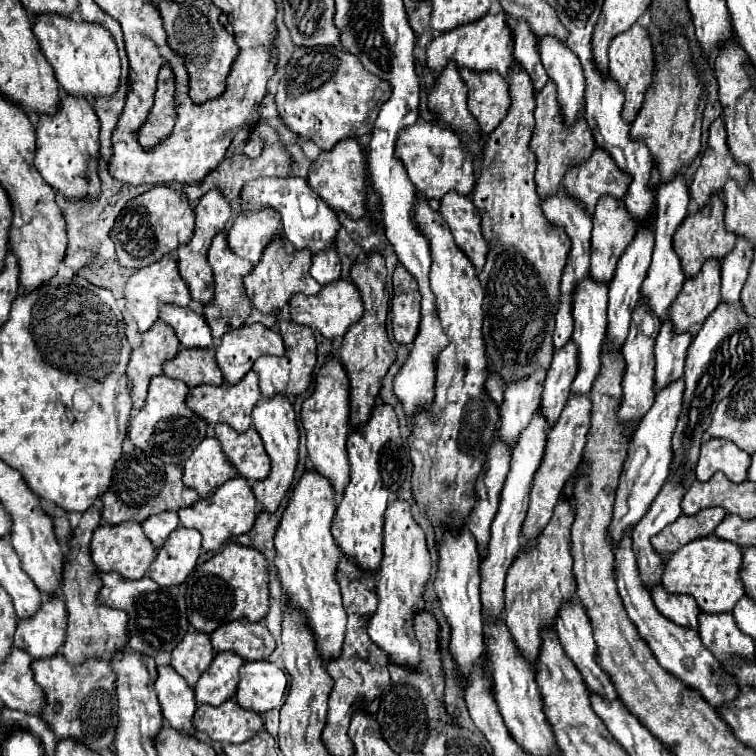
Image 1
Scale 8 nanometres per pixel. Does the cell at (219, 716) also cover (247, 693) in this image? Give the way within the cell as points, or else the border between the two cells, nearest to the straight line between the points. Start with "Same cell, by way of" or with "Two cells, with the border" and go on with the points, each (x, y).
Two cells, with the border (235, 698), (237, 704), (240, 705), (241, 708), (249, 709), (250, 711), (259, 713), (261, 716), (263, 716)

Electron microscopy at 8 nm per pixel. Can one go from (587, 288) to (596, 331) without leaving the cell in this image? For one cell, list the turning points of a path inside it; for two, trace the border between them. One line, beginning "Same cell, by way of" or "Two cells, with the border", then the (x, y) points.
Same cell, by way of (595, 313)

